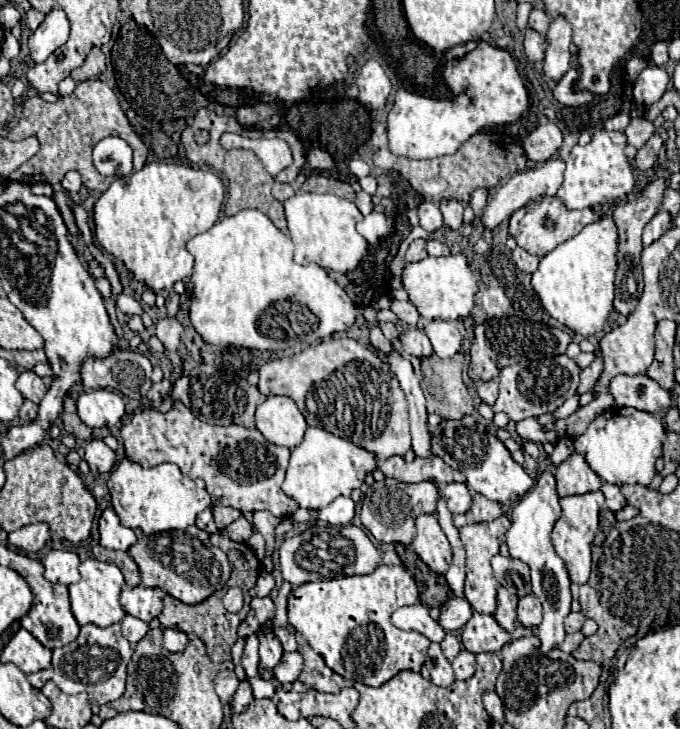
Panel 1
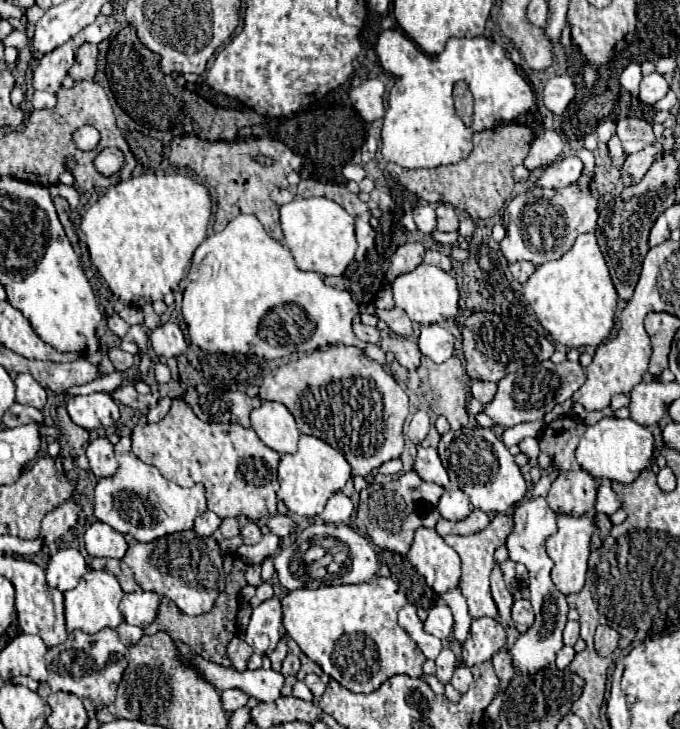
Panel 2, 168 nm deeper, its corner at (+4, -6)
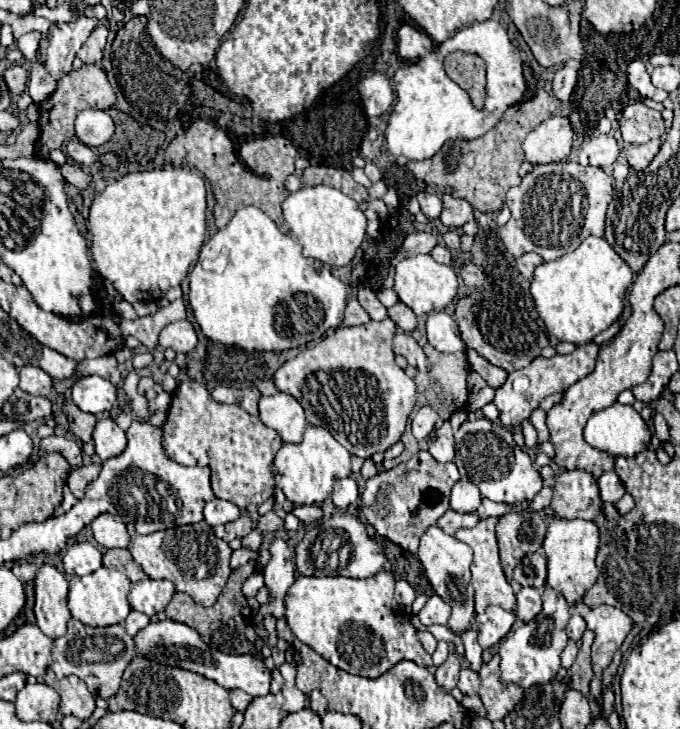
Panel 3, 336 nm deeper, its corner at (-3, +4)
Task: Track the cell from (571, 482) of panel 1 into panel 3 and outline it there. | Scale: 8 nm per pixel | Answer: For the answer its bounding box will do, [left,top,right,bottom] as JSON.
[550,470,602,520]

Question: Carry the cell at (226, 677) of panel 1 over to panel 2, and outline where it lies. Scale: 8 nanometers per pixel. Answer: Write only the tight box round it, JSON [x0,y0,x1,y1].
[221,690,249,712]

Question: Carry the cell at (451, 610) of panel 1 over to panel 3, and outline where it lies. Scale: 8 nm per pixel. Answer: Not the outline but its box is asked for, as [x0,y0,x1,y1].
[418,594,450,626]

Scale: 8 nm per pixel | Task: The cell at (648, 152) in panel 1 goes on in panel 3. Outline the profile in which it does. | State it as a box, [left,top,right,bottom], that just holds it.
[628,138,660,172]

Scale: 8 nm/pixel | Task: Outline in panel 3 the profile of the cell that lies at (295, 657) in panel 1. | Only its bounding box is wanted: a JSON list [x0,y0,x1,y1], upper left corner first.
[134,618,272,696]

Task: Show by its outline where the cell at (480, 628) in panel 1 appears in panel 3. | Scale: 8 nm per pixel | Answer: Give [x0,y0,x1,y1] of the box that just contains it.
[476,606,516,650]

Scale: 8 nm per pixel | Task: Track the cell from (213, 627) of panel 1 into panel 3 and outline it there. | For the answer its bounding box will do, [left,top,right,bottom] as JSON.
[166,560,254,654]

